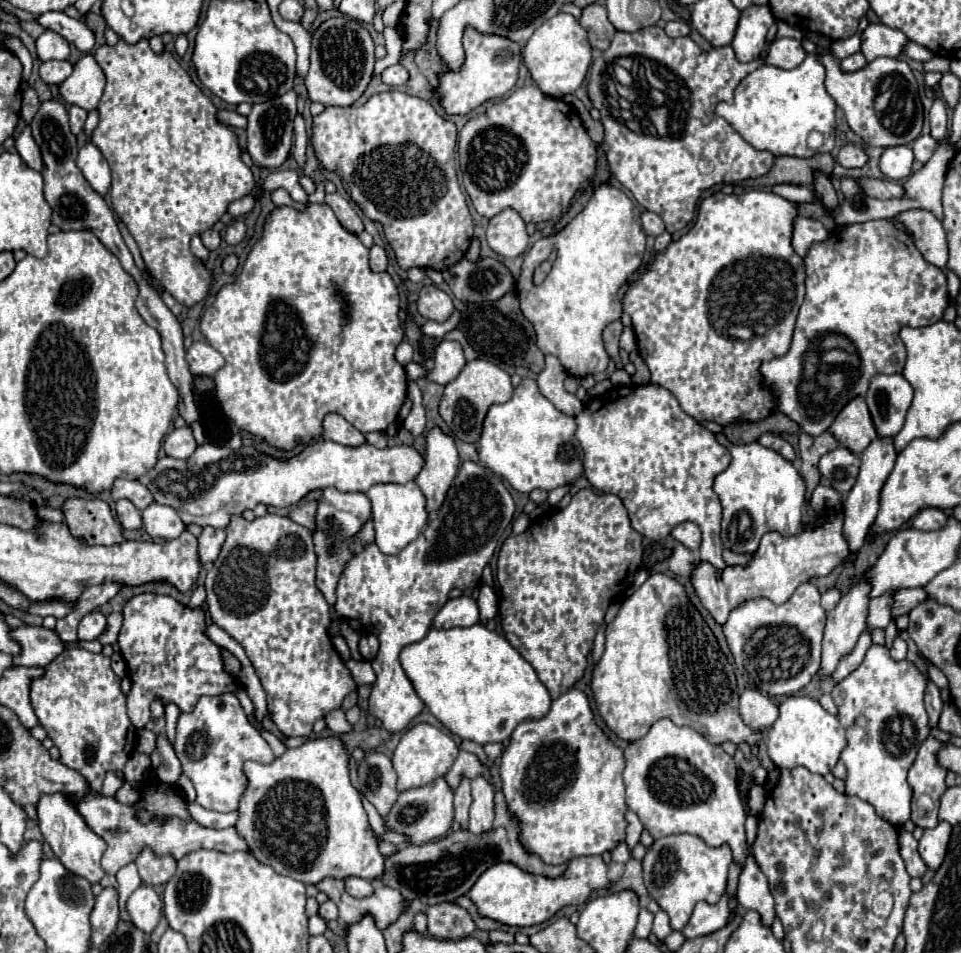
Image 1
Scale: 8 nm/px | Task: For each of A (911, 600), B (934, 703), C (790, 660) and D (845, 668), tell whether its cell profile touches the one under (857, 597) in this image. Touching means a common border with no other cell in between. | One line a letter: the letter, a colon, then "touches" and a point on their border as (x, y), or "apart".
A: apart
B: apart
C: touches (821, 643)
D: touches (848, 653)

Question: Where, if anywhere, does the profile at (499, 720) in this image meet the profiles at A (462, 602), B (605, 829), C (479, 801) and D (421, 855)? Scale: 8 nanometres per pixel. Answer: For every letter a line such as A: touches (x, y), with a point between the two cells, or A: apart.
A: touches (455, 626)
B: touches (527, 719)
C: apart
D: apart

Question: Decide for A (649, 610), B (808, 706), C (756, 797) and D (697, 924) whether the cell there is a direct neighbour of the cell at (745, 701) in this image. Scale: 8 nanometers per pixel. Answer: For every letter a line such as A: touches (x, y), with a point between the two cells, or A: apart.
A: touches (742, 718)
B: touches (776, 718)
C: apart
D: apart

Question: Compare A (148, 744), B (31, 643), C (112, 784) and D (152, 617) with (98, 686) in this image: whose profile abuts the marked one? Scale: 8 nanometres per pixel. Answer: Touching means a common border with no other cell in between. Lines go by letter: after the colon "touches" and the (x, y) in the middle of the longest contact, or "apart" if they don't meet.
A: touches (135, 739)
B: touches (54, 658)
C: touches (104, 778)
D: touches (128, 714)

